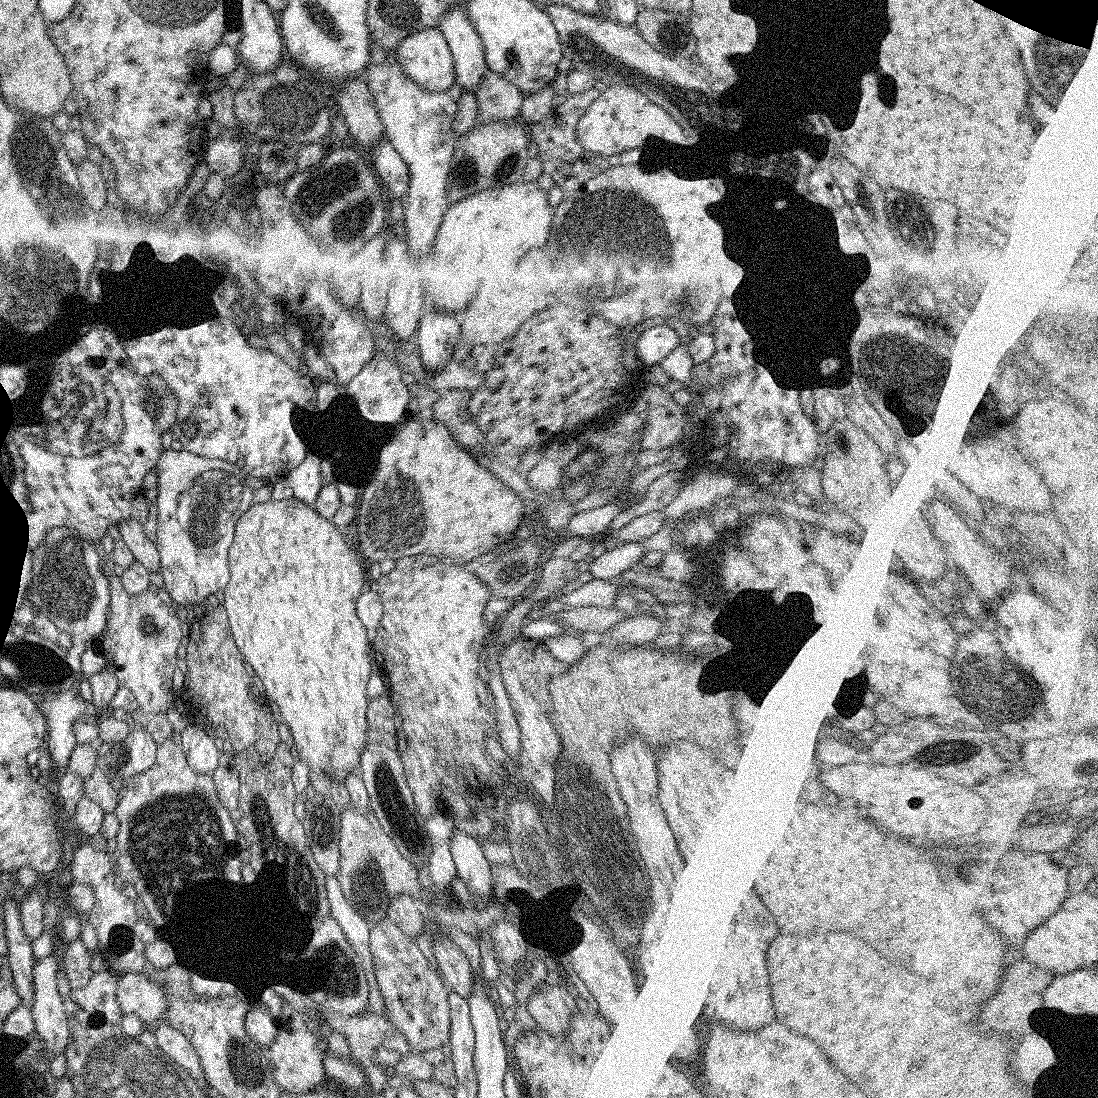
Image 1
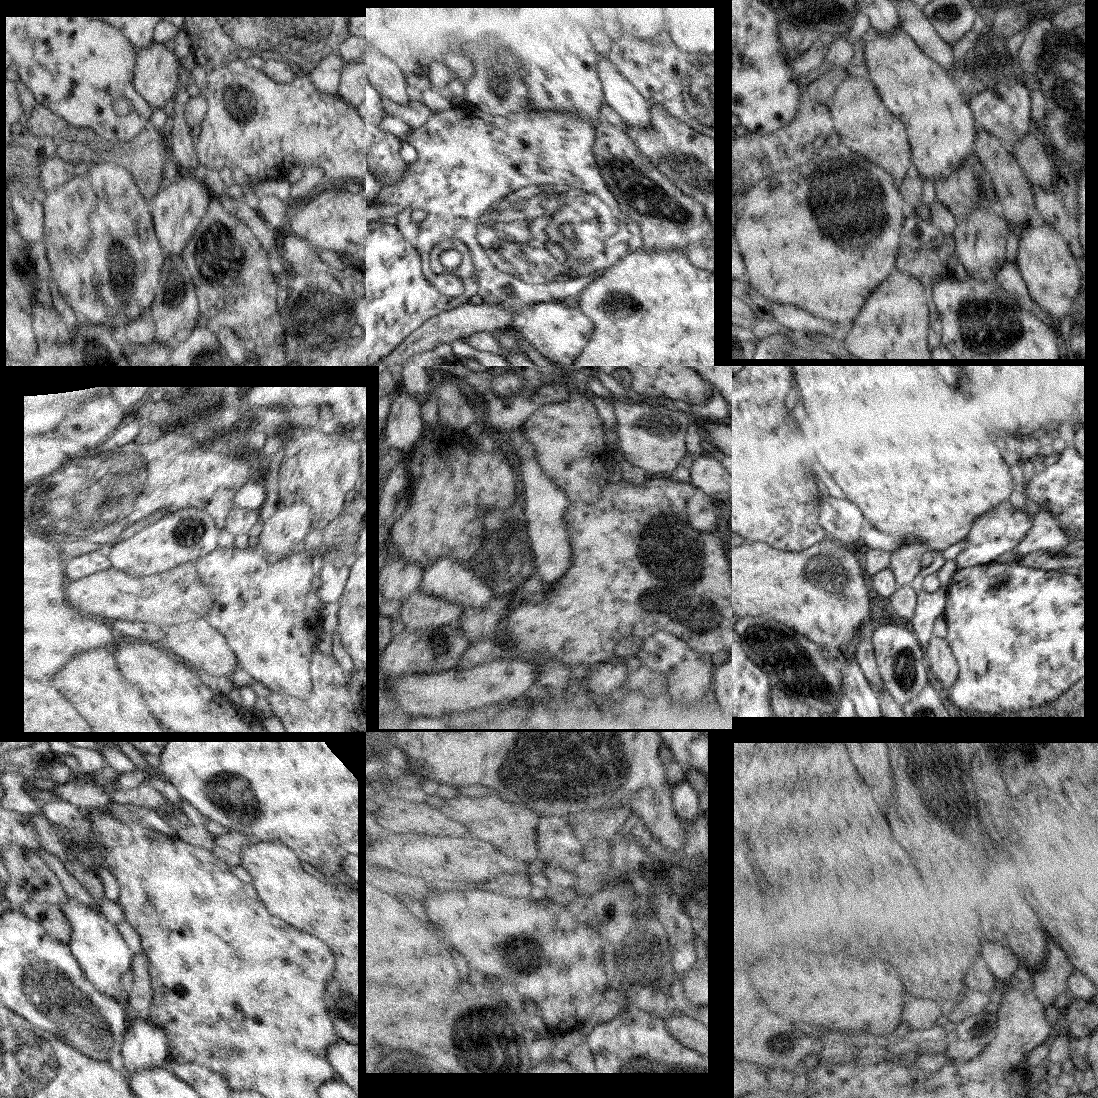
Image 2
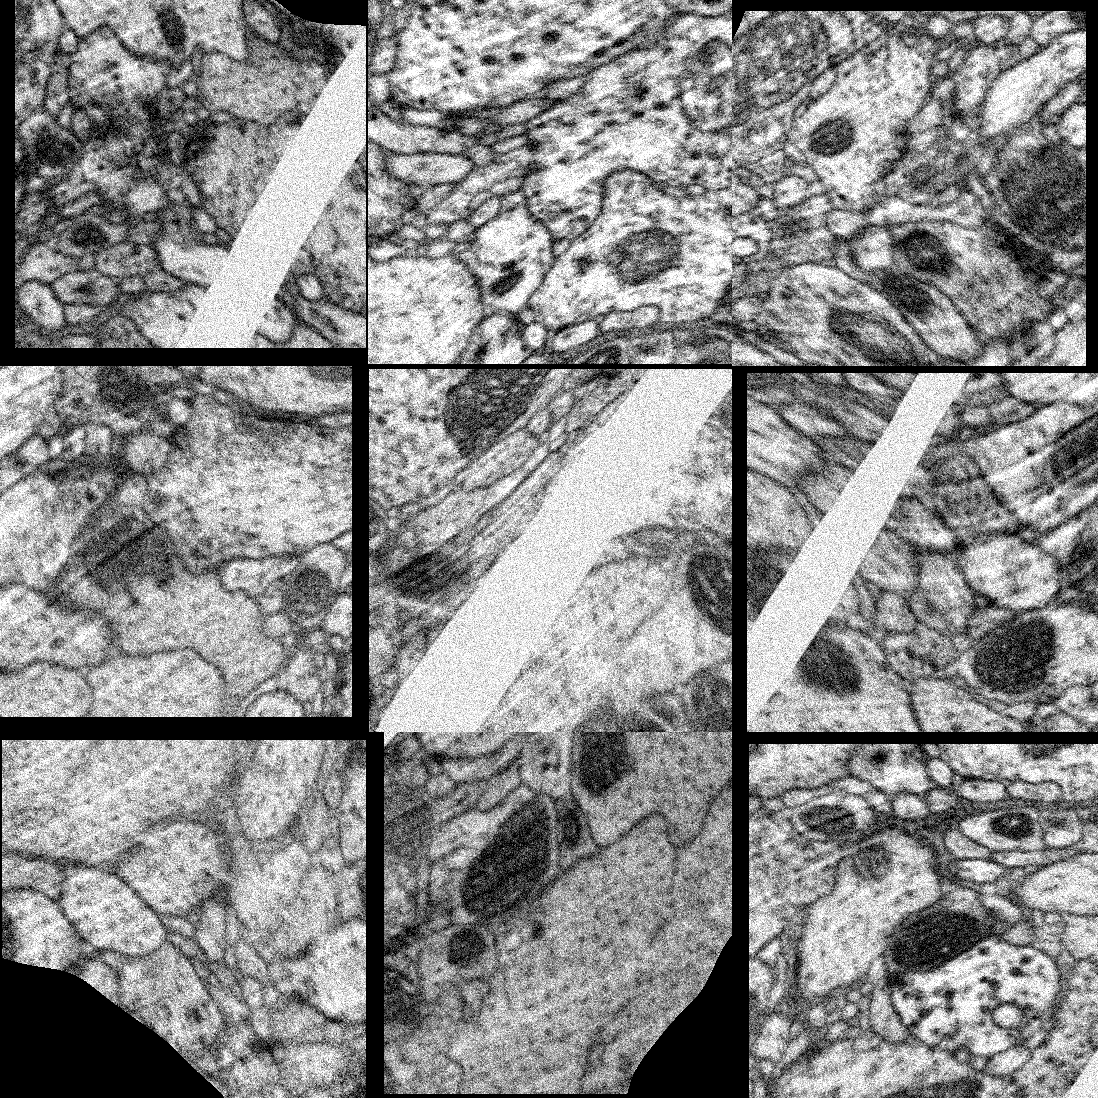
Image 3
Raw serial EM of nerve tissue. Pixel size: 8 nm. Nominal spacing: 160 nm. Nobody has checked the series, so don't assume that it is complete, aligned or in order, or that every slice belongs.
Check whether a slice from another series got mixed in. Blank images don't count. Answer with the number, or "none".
none

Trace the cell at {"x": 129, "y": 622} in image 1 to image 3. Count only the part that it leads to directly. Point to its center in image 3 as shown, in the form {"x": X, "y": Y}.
{"x": 376, "y": 126}

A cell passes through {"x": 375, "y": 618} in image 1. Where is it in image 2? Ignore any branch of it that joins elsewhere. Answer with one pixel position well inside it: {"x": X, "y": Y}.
{"x": 842, "y": 520}

